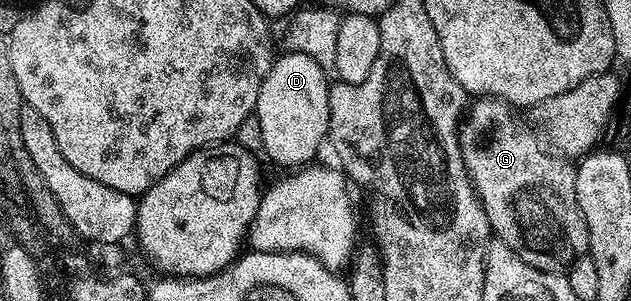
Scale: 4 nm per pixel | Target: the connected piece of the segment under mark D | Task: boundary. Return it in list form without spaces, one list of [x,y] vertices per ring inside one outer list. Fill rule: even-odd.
[[[282,52],[280,56],[273,62],[273,66],[269,68],[269,74],[263,79],[263,87],[259,87],[259,99],[257,100],[257,108],[255,115],[259,119],[259,128],[263,130],[263,153],[264,156],[269,156],[277,165],[293,165],[289,167],[304,167],[314,160],[313,157],[320,151],[321,145],[326,144],[329,136],[329,86],[331,84],[326,70],[319,67],[319,63],[315,63],[315,59],[311,59],[311,55],[303,55],[302,53],[287,53]]]

